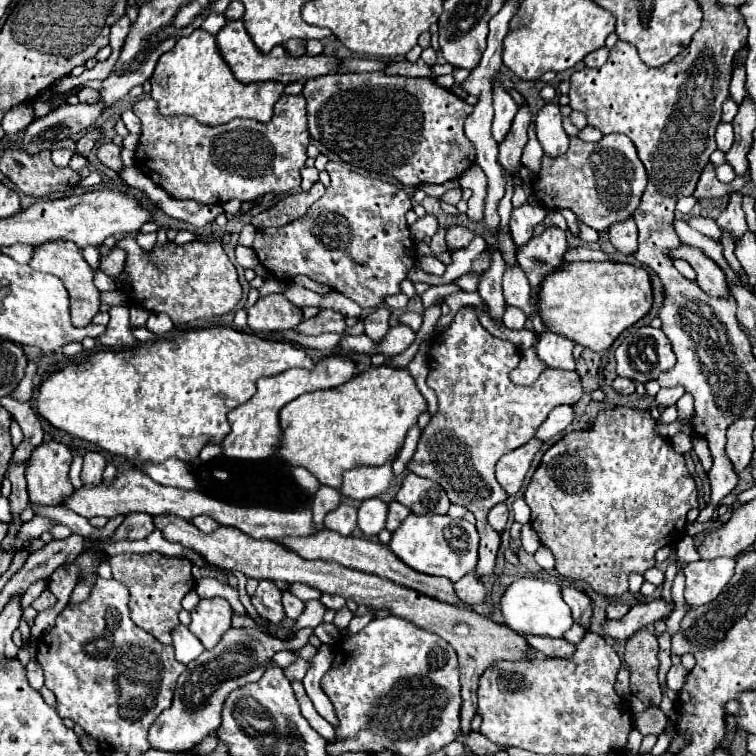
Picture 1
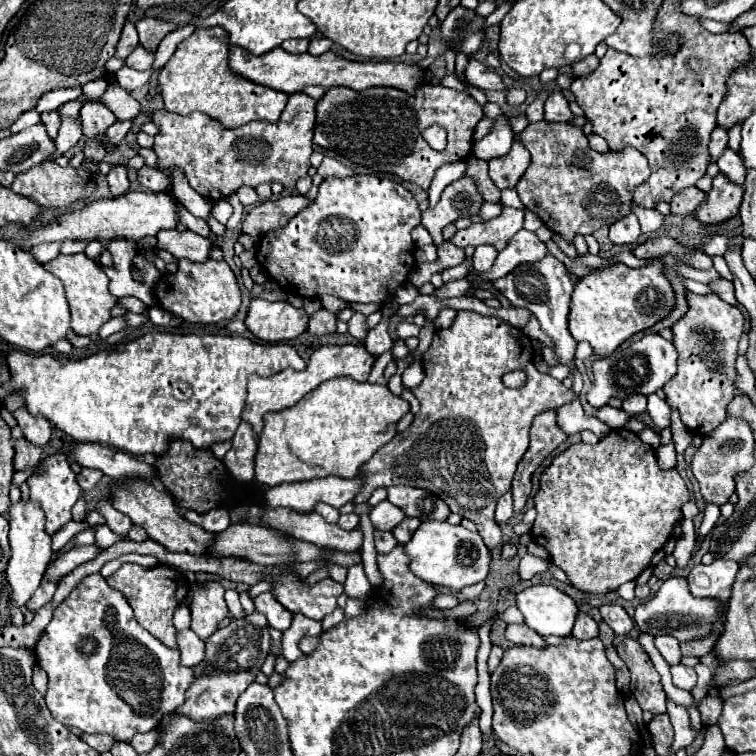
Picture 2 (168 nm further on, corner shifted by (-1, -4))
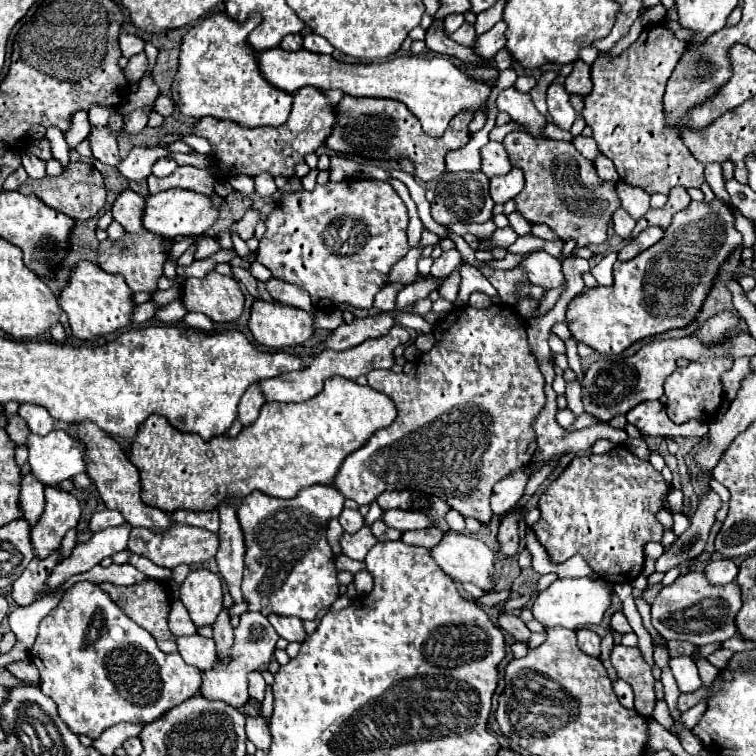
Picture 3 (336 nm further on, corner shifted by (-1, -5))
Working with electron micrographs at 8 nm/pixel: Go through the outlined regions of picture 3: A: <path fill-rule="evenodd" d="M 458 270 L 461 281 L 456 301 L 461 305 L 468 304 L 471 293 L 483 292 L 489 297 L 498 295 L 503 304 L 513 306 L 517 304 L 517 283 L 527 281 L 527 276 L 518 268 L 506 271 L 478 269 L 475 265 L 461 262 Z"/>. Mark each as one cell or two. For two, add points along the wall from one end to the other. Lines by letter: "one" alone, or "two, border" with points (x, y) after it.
A: two, border (481, 269), (482, 274), (498, 294)

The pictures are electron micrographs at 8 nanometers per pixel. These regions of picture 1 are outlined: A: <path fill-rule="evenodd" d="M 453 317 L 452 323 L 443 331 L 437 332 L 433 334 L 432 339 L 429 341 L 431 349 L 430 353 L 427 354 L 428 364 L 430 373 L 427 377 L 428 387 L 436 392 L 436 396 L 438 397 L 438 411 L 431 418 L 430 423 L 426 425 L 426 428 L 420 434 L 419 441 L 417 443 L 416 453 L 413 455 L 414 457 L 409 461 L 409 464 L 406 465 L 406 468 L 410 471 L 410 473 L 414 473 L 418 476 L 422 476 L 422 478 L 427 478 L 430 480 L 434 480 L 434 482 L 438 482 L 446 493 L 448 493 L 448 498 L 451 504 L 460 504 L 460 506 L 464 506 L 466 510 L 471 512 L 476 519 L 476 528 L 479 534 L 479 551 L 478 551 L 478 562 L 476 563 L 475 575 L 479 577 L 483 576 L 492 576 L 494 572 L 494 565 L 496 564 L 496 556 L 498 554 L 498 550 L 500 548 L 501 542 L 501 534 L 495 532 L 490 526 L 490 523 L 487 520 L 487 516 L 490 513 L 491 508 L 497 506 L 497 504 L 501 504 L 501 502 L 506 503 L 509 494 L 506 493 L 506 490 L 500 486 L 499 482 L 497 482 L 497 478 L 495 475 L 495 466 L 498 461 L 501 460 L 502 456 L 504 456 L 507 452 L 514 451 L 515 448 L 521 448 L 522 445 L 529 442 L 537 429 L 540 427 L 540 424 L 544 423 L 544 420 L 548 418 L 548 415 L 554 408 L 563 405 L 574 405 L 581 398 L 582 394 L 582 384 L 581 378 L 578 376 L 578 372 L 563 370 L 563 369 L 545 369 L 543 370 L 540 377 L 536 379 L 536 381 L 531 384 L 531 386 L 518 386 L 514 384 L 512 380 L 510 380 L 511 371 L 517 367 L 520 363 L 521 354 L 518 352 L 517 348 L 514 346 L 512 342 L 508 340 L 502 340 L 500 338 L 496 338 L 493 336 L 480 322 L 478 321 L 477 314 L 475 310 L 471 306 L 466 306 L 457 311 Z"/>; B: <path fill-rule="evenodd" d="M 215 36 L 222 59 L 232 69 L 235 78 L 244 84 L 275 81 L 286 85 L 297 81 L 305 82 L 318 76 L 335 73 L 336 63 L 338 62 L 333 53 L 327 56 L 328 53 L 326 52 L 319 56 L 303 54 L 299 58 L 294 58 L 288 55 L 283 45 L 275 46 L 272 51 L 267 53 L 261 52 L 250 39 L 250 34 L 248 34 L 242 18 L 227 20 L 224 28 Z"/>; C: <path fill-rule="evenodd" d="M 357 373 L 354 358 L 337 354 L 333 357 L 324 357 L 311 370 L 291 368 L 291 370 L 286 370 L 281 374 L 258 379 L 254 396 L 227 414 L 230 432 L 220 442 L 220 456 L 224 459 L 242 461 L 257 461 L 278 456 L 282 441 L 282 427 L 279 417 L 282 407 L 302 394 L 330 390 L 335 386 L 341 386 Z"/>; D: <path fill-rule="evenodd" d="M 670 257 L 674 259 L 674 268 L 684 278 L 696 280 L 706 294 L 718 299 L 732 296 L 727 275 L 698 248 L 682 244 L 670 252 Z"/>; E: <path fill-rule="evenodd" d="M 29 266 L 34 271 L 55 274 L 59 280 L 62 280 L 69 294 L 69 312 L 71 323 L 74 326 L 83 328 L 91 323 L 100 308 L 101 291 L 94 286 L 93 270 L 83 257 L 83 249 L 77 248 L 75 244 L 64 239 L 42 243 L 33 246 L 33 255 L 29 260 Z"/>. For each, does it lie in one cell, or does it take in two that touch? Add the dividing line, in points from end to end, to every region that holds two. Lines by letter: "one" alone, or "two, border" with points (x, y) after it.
A: one
B: one
C: one
D: two, border (674, 259), (679, 257), (685, 259), (694, 271), (696, 279)
E: one

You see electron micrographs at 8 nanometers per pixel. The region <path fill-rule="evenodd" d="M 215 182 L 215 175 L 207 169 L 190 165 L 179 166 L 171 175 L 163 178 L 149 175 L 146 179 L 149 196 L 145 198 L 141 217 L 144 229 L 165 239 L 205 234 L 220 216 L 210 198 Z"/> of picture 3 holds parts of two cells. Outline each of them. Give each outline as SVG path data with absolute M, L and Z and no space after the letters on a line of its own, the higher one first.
M190 165L179 166L171 175L163 178L152 174L146 179L149 194L178 188L210 196L214 193L215 182L215 175L211 174L207 169Z
M178 188L149 194L145 198L141 217L143 227L148 232L154 233L155 236L164 237L165 239L205 234L205 231L220 216L220 213L216 210L211 200L210 196Z

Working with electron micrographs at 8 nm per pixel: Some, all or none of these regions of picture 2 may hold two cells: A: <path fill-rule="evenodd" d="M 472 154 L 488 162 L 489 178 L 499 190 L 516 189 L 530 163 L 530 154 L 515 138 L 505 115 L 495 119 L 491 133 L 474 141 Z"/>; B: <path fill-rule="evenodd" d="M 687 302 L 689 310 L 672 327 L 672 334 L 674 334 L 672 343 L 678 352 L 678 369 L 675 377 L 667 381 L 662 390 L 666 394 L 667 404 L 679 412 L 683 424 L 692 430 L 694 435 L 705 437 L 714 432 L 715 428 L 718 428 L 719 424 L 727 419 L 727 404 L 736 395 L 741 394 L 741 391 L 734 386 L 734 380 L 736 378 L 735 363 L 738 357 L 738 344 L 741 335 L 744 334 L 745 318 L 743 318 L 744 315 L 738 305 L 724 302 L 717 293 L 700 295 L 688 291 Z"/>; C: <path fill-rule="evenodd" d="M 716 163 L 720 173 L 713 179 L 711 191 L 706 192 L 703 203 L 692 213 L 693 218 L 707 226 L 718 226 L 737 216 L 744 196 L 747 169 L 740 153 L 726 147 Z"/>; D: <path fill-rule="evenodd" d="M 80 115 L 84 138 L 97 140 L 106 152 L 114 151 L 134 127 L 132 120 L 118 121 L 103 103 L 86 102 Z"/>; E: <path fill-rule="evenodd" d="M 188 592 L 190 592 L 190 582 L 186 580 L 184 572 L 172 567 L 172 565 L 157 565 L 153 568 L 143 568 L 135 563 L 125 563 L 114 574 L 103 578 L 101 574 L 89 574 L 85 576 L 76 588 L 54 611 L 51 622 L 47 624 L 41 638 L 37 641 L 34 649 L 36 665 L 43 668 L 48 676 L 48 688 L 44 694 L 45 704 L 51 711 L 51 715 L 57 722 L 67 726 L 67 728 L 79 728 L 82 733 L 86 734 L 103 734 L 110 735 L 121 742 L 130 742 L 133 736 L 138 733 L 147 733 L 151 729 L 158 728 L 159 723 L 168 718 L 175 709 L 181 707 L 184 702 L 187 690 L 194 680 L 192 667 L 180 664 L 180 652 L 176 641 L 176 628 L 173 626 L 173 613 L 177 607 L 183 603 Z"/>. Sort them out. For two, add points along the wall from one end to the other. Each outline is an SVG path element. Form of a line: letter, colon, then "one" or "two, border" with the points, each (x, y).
A: two, border (514, 137), (509, 151), (500, 157), (494, 157), (488, 163)
B: one
C: two, border (720, 174), (732, 182), (743, 187)
D: two, border (118, 121), (115, 121), (105, 133), (106, 138), (116, 144)
E: two, border (106, 579), (111, 587), (124, 596), (136, 621), (142, 627), (167, 646), (177, 649)

